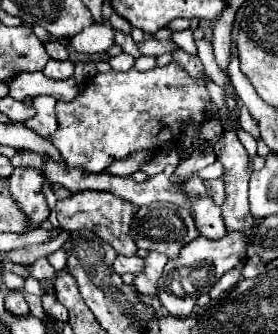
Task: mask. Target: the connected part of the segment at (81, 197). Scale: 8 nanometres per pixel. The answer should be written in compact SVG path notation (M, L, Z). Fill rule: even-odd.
M89 190L77 192L65 200L57 200L55 212L57 212L61 230L71 232L71 230L85 228L85 230L91 230L101 240L105 240L107 244L111 244L117 250L117 254L133 256L137 252L137 246L135 246L131 232L129 232L129 224L137 212L137 206L121 200L119 196L113 196L109 192L89 192Z

